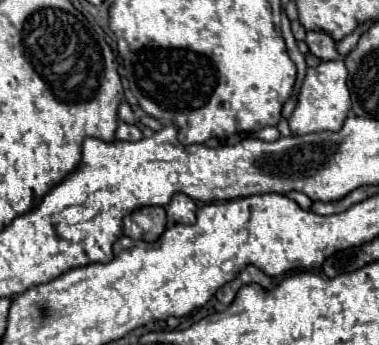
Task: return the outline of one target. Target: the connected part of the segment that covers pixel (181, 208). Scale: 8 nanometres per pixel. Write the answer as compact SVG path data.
M175 193L169 201L167 209L167 219L169 223L183 223L183 225L191 225L195 221L195 211L197 205L193 199L189 199L183 193Z

